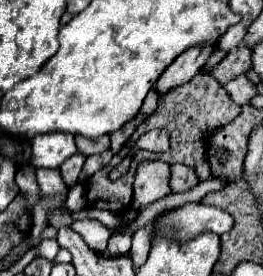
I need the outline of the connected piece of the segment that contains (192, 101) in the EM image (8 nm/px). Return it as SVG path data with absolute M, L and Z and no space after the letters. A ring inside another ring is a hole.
M196 74L188 84L178 86L178 92L174 90L160 100L160 108L150 116L150 120L146 120L138 128L136 136L142 136L146 130L150 130L154 126L168 128L172 146L166 152L166 162L186 164L196 170L200 180L208 180L212 176L212 170L208 168L204 140L198 134L206 134L206 130L214 132L216 128L224 128L224 124L230 124L238 114L240 114L240 106L230 98L226 88L222 88L222 86L218 88L218 82L214 80L212 74ZM172 100L174 100L174 104L172 104Z

